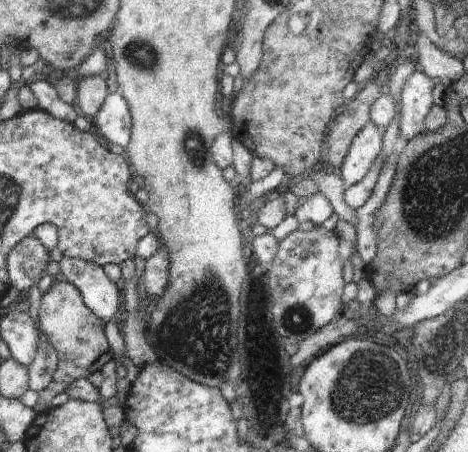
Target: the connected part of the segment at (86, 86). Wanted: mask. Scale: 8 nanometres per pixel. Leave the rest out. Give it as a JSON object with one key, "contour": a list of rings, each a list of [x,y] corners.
{"contour":[[[93,75],[77,79],[75,107],[79,114],[91,120],[99,112],[111,88],[111,83],[103,76]]]}

